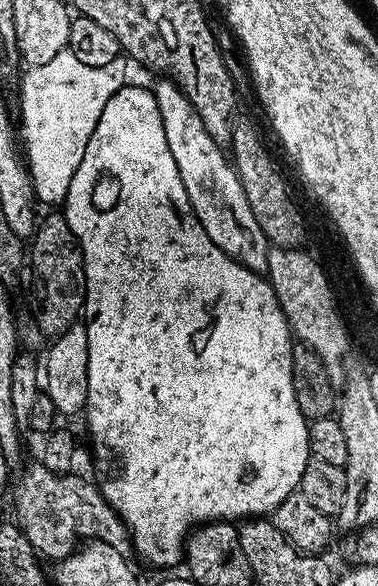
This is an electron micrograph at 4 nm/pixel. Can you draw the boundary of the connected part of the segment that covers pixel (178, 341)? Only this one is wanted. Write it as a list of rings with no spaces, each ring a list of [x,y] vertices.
[[[124,84],[104,104],[104,112],[100,112],[100,120],[88,140],[88,148],[84,148],[84,160],[80,160],[80,168],[76,168],[76,176],[72,176],[72,184],[68,184],[66,201],[64,203],[64,217],[68,228],[78,241],[78,247],[82,250],[82,267],[86,273],[84,283],[84,325],[88,338],[88,370],[86,380],[86,405],[84,407],[84,419],[86,426],[90,429],[90,442],[94,445],[94,474],[96,485],[106,498],[107,504],[115,510],[122,521],[128,527],[129,533],[134,538],[134,550],[150,566],[174,566],[183,561],[184,547],[188,537],[188,531],[211,520],[250,520],[255,516],[273,515],[277,506],[290,494],[298,490],[300,476],[304,476],[304,468],[310,463],[310,445],[308,444],[308,432],[310,431],[307,418],[300,412],[300,404],[296,404],[296,392],[294,391],[294,356],[296,353],[296,342],[290,332],[290,323],[287,322],[284,312],[274,295],[274,289],[270,287],[269,281],[261,273],[254,273],[241,263],[226,255],[220,248],[209,239],[207,232],[199,224],[194,215],[192,204],[185,194],[184,184],[181,182],[180,174],[177,172],[176,161],[169,152],[167,137],[164,136],[164,122],[161,120],[160,110],[157,108],[157,100],[154,91],[142,86],[130,86]]]

